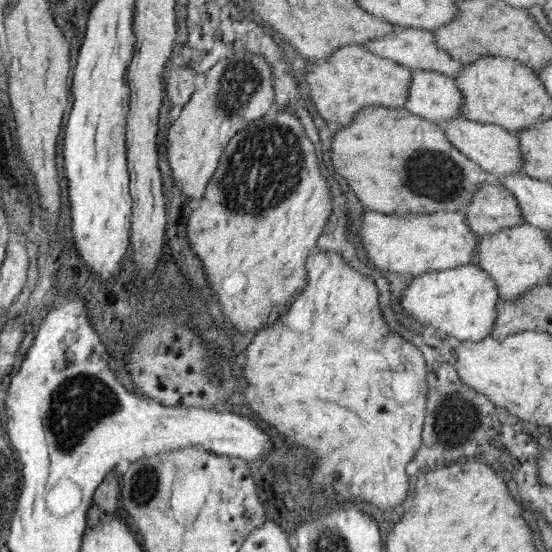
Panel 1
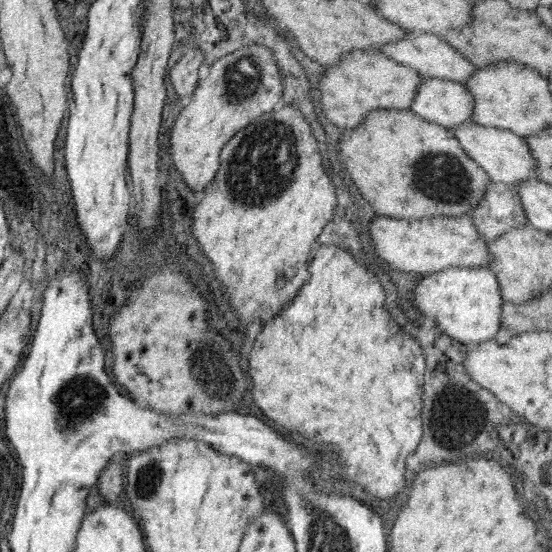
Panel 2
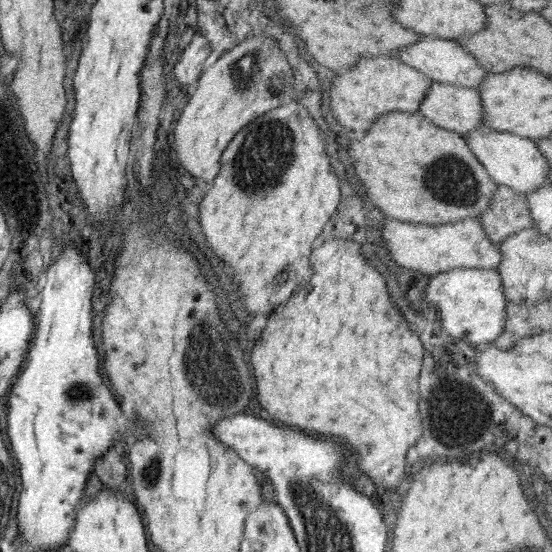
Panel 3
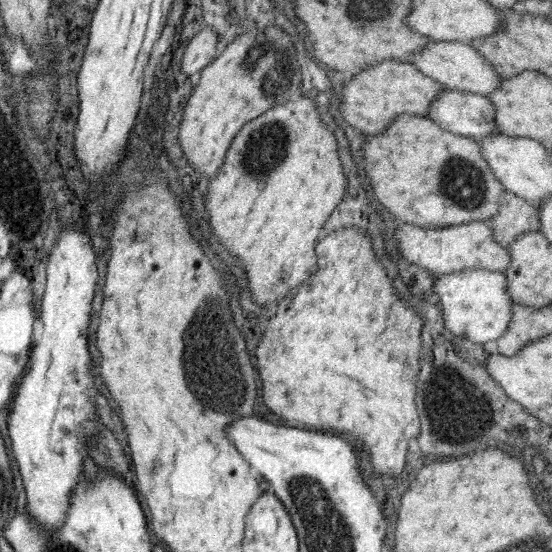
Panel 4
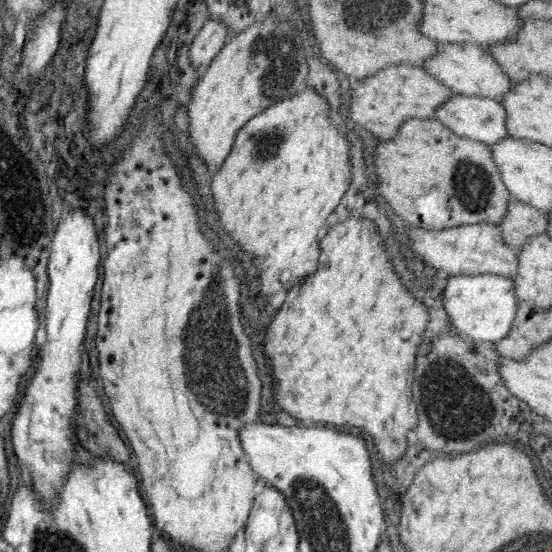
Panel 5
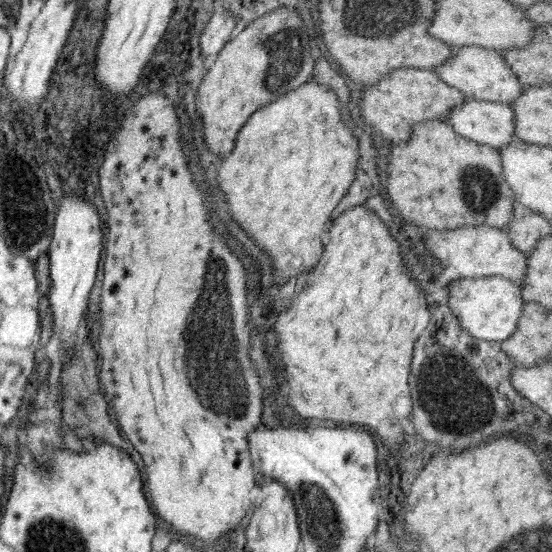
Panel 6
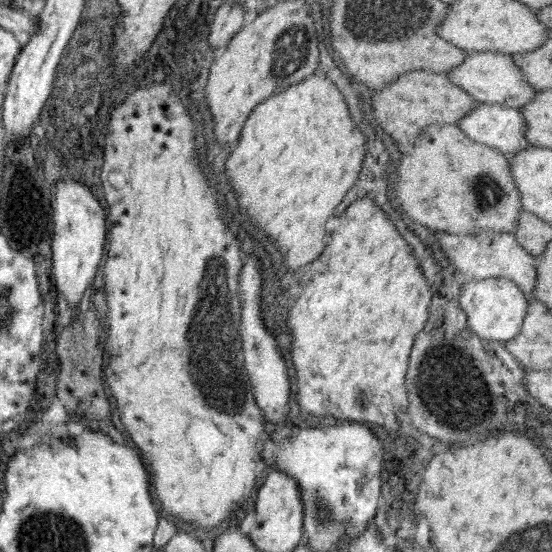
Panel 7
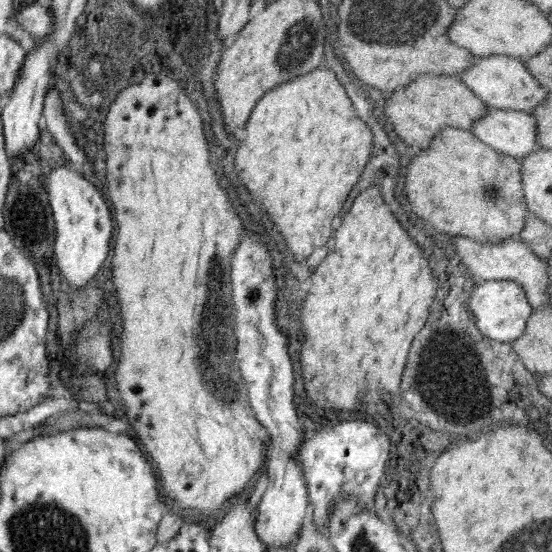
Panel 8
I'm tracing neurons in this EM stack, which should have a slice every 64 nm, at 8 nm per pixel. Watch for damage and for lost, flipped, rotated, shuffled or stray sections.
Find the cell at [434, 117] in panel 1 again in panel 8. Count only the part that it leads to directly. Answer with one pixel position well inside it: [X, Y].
[513, 132]

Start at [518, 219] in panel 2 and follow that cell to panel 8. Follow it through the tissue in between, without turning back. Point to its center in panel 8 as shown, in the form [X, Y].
[541, 238]

